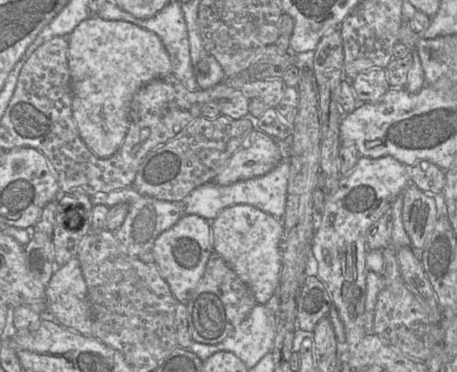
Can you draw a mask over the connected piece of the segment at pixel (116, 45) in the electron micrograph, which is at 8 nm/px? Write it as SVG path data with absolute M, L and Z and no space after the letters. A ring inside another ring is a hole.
M89 16L73 30L68 37L68 65L70 71L70 83L72 88L72 114L80 137L86 146L99 158L107 158L113 155L121 146L129 127L130 102L135 93L148 82L165 77L172 73L172 64L169 54L161 39L154 32L142 29L124 21L103 20L98 16Z

